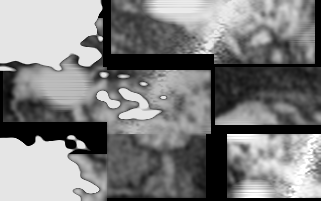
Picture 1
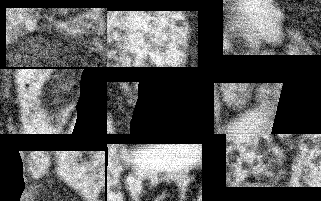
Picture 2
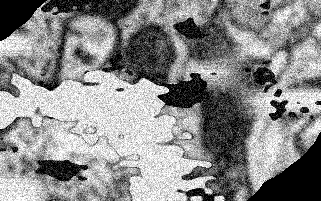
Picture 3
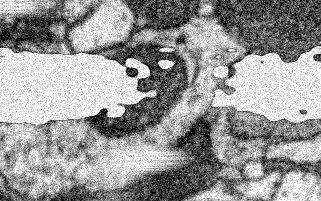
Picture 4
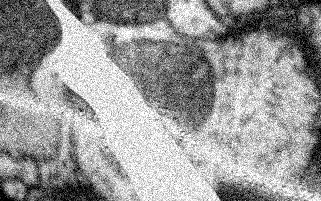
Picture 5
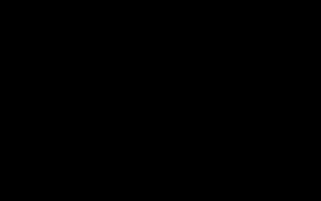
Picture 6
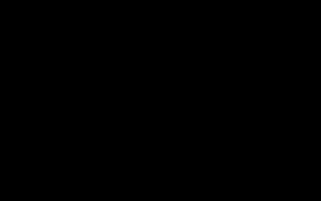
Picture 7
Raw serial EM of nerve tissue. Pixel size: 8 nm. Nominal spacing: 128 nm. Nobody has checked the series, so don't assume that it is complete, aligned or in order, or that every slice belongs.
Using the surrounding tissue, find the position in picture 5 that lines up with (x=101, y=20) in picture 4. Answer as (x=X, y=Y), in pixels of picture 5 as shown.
(x=196, y=17)

